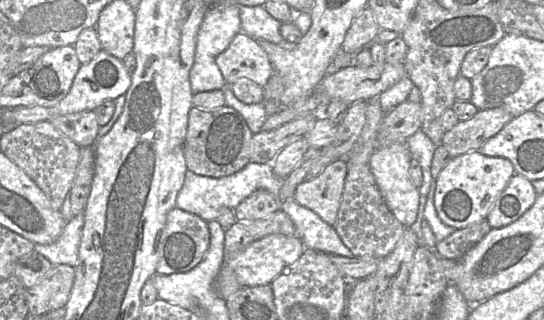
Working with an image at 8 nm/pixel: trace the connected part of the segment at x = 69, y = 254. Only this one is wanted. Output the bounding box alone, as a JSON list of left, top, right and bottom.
[35,212,84,267]

